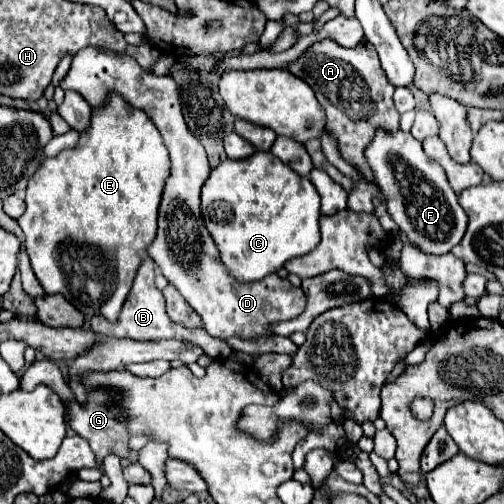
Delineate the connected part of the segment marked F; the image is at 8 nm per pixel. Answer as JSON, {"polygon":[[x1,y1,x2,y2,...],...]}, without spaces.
{"polygon":[[378,127,364,157,374,173,374,183,384,195,390,217,410,243,426,255,450,253,466,233,468,215,460,207,458,195,448,185,442,165,434,163,434,159,422,151,422,143,402,129,388,131]]}

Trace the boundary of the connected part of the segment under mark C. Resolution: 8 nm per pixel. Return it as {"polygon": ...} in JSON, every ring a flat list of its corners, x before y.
{"polygon":[[230,133,228,137,224,137,224,151,230,159,222,161,216,169,212,169,210,177,202,185,200,193,202,219,212,235,212,241,218,249,220,261,226,267,226,271,240,283,260,281,266,275,272,275,278,269,282,269,286,261,310,253,320,243,320,227,318,227,320,199,308,177,296,175,296,171,290,171,290,167,286,167,286,163,282,163,272,153,262,151,254,153,254,147,240,135]]}

